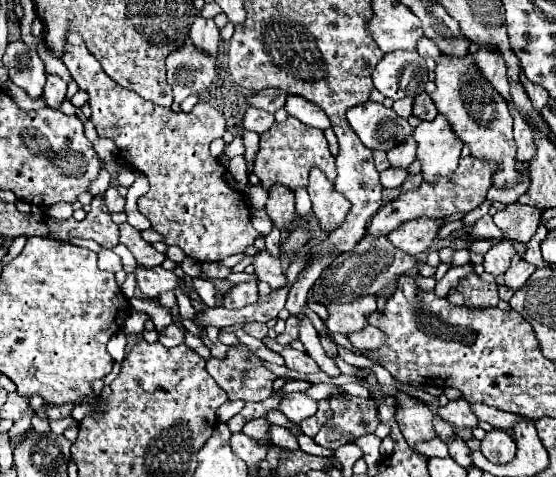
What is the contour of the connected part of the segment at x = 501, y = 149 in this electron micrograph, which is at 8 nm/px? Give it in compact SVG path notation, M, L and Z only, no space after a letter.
M441 55L435 67L437 89L429 95L437 111L449 121L453 133L463 145L471 149L471 155L483 161L497 161L499 169L493 175L493 187L509 189L523 181L523 173L517 171L517 143L513 139L513 117L507 111L505 99L483 79L477 71L473 59L467 55L463 59L453 59Z

